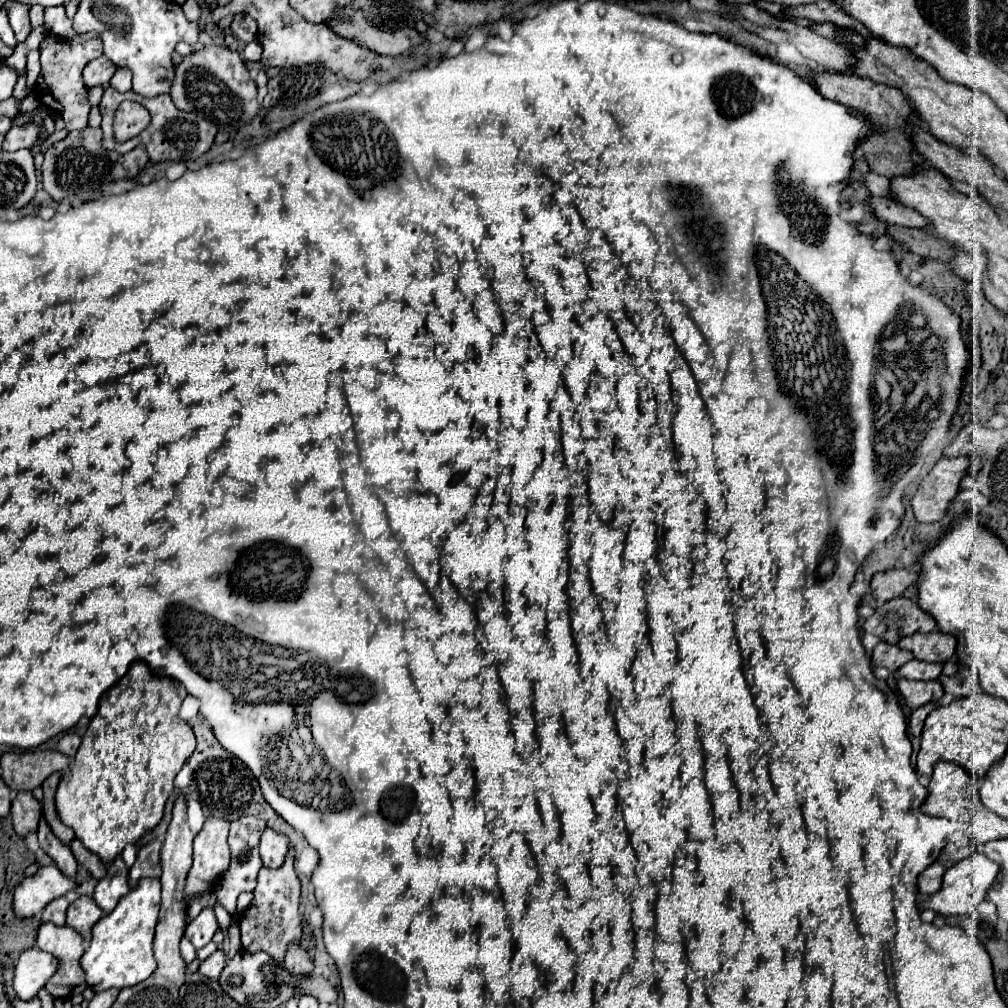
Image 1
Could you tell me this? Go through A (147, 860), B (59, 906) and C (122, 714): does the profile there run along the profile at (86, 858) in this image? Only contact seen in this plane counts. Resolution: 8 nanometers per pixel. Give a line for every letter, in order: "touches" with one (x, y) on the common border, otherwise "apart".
A: apart
B: apart
C: touches (90, 851)

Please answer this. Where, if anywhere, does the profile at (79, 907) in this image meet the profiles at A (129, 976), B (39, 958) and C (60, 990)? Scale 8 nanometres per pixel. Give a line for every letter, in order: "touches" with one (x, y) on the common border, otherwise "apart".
A: touches (91, 930)
B: apart
C: touches (77, 933)

